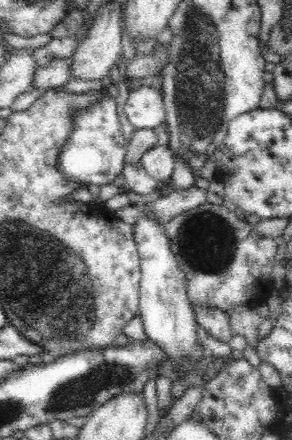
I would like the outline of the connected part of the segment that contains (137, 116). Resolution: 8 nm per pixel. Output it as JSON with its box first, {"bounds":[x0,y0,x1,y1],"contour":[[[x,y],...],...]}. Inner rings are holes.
{"bounds":[124,85,165,129],"contour":[[[141,85],[129,92],[124,111],[136,129],[153,129],[165,120],[164,95],[156,86]]]}

